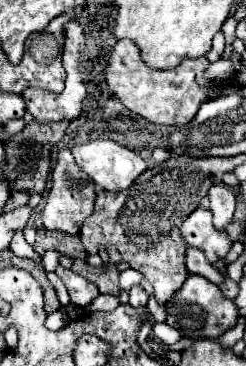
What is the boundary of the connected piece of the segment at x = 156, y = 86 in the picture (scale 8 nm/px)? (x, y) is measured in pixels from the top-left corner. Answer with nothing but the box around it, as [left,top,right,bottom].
[104,40,210,126]

